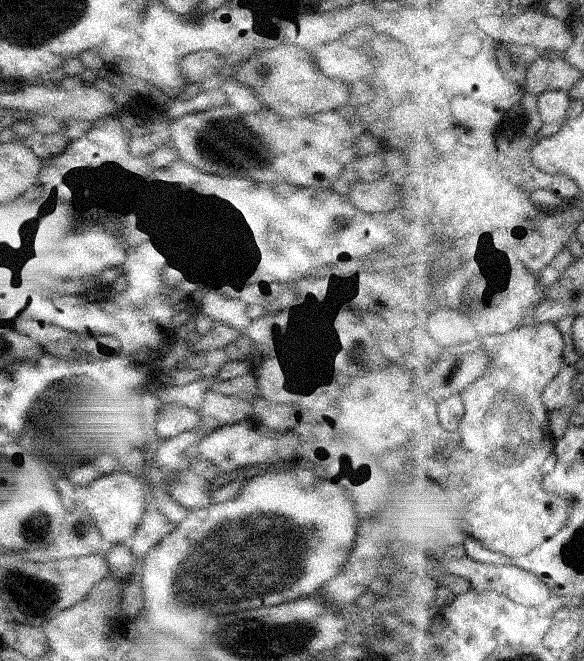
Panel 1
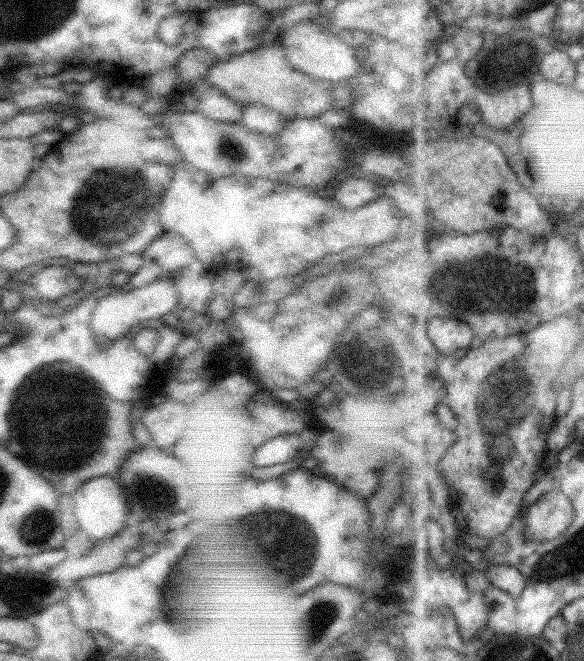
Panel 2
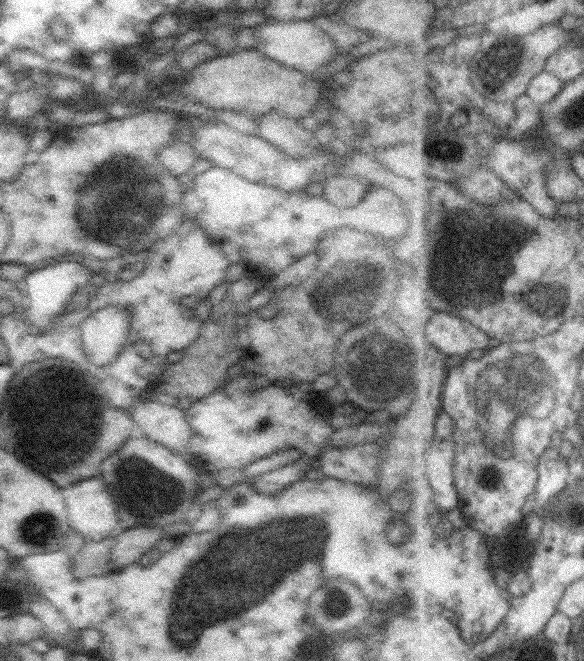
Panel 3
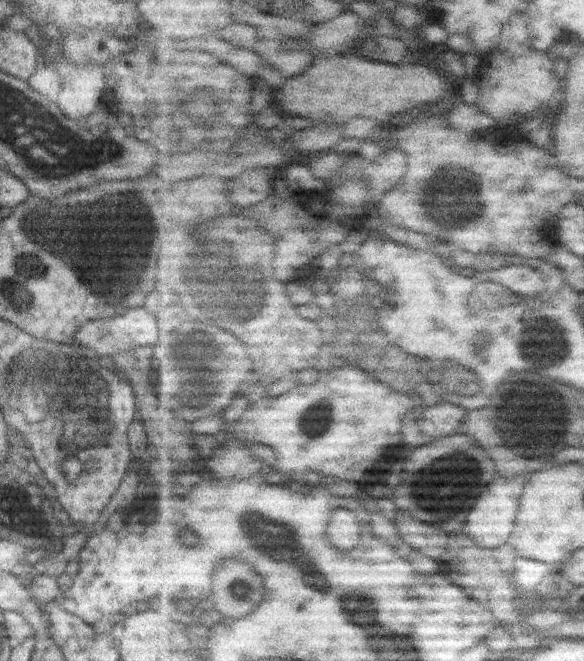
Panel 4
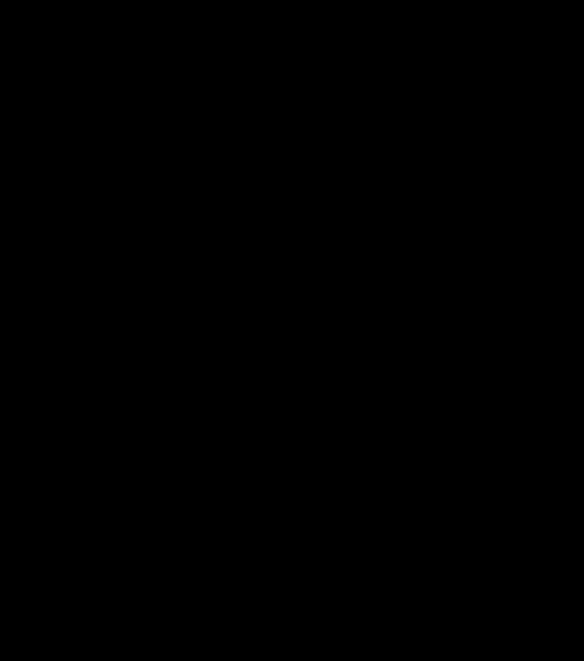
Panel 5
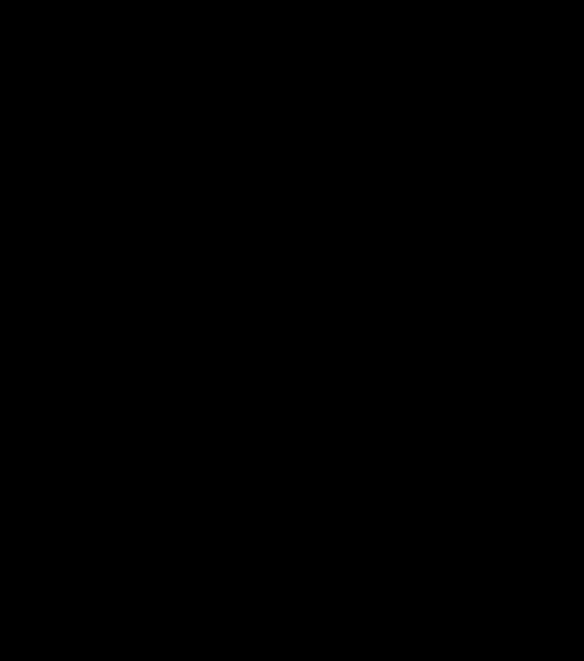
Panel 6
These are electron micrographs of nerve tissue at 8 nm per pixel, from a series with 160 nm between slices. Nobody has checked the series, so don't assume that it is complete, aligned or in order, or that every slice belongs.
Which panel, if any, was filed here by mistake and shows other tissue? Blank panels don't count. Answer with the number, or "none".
none

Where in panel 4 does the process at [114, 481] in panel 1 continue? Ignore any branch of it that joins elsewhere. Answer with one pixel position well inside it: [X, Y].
[491, 522]

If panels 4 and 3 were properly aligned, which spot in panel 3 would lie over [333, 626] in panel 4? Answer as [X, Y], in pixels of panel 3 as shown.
[250, 626]

